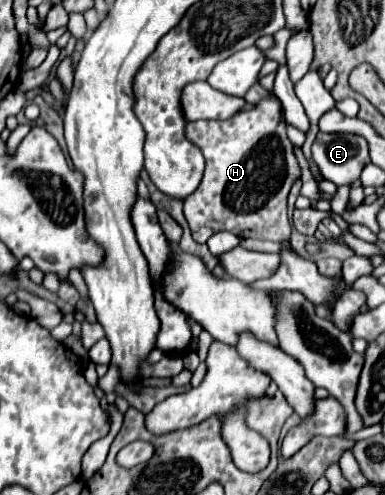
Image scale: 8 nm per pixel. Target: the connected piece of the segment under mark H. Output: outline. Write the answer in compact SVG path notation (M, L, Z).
M265 98L251 110L239 112L223 122L189 122L187 136L199 144L205 160L209 160L199 188L183 204L192 237L197 242L207 242L215 232L227 230L239 238L287 240L291 234L287 194L299 176L299 164L293 154L293 144L285 134L279 98Z

